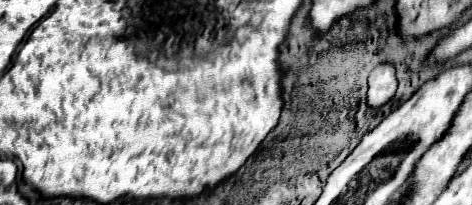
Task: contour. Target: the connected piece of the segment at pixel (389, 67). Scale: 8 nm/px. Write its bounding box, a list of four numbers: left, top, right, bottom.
[367,62,397,106]

